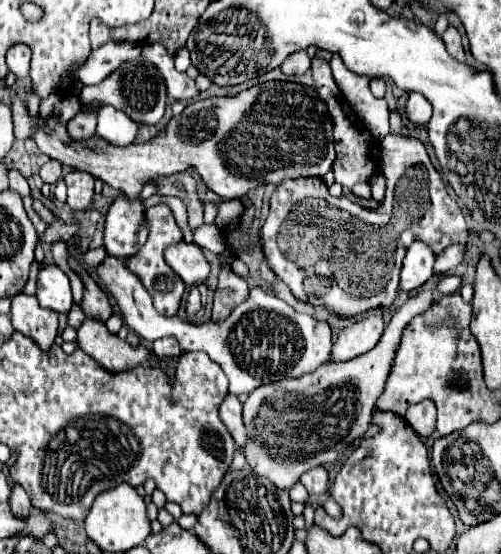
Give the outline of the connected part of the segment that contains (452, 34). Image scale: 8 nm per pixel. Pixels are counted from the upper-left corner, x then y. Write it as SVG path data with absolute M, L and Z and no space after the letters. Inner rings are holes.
M448 27L446 33L442 35L442 39L444 39L444 43L446 43L448 53L450 53L454 59L458 59L458 61L464 63L464 61L466 61L466 55L464 55L464 47L462 47L462 39L460 39L458 29L456 29L456 27Z

